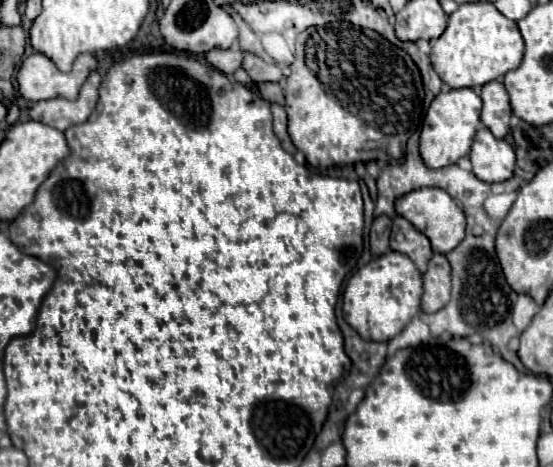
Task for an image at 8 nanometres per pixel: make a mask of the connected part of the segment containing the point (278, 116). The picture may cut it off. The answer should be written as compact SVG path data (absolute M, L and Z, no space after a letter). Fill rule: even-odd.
M271 104L271 110L273 110L273 126L275 126L275 134L277 138L281 140L283 148L289 152L289 154L295 154L297 148L293 146L289 134L287 134L287 114L285 114L285 108L279 106L279 104Z

